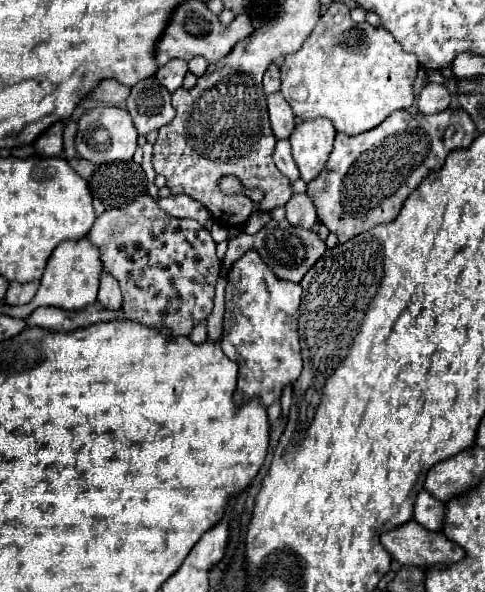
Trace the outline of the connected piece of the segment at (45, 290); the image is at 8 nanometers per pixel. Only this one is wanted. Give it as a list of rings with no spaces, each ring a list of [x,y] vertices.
[[[82,238],[78,242],[62,242],[52,252],[44,276],[40,280],[40,288],[34,296],[34,300],[28,304],[28,308],[38,306],[54,306],[62,310],[74,312],[76,308],[86,308],[88,304],[96,302],[98,286],[100,286],[100,274],[102,274],[102,262],[100,252],[96,246],[88,242],[88,238]]]

